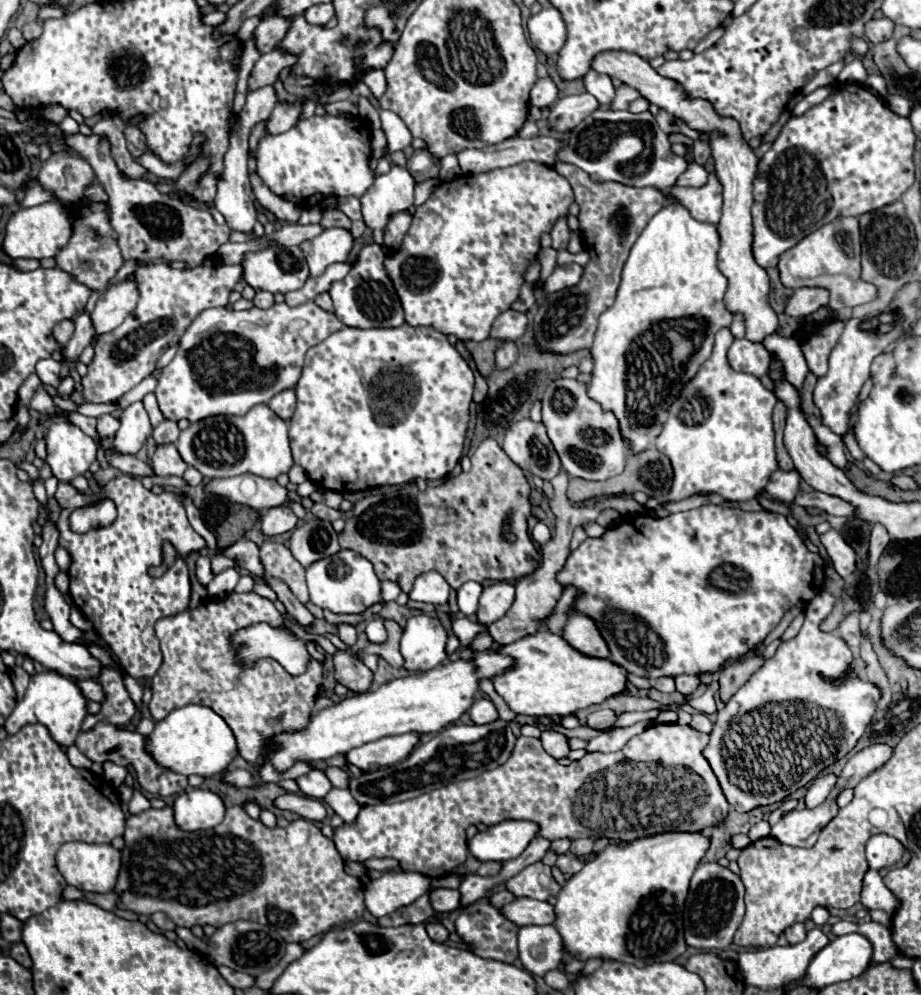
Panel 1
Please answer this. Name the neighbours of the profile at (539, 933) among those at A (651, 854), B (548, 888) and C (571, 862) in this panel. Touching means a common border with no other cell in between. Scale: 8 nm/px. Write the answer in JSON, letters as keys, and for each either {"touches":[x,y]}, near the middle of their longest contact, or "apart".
{"A":{"touches":[559,935]},"B":"apart","C":"apart"}

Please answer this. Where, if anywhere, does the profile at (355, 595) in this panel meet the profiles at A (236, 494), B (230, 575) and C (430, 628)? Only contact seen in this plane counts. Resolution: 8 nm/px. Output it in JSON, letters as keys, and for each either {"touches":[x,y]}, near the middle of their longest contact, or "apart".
{"A":"apart","B":"apart","C":"apart"}

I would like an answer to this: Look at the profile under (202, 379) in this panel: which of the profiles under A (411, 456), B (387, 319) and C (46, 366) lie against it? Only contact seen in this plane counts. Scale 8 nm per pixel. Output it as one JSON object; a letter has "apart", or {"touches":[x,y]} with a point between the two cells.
{"A":{"touches":[311,347]},"B":{"touches":[337,318]},"C":"apart"}

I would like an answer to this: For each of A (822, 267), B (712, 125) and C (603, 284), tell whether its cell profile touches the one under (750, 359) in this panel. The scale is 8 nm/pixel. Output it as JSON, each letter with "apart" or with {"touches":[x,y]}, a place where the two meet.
{"A":"apart","B":{"touches":[753,342]},"C":"apart"}

